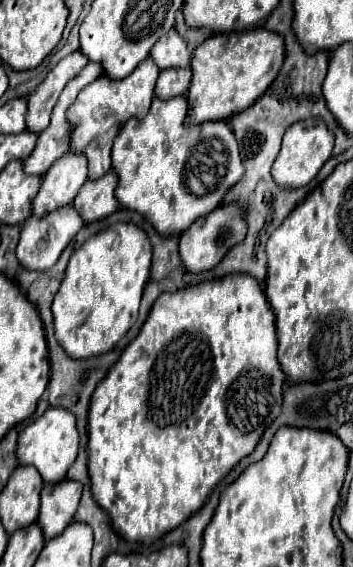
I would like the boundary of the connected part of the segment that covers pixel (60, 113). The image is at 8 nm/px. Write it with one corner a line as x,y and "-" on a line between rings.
89,62
87,68
83,68
83,72
71,80
71,84
65,86
65,90
61,92
55,108
53,108
53,116
51,116
51,124
39,134
37,138
37,146
31,152
31,156
23,162
23,170
27,174
33,176
43,176
47,172
47,168
59,160
63,154
67,154
69,148
69,122
67,122
67,108
75,102
79,90
83,86
87,86
89,82
93,82
95,78
99,78
103,74
101,64

